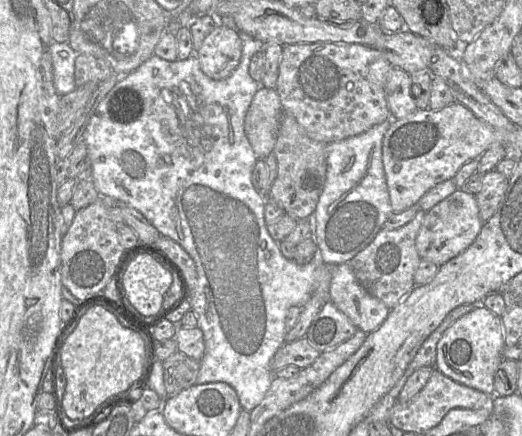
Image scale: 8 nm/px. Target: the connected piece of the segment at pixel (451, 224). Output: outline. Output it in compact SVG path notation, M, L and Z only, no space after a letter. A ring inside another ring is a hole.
M457 189L426 211L416 236L416 249L423 260L431 261L441 266L462 253L474 242L483 223L479 215L479 207L475 195Z

